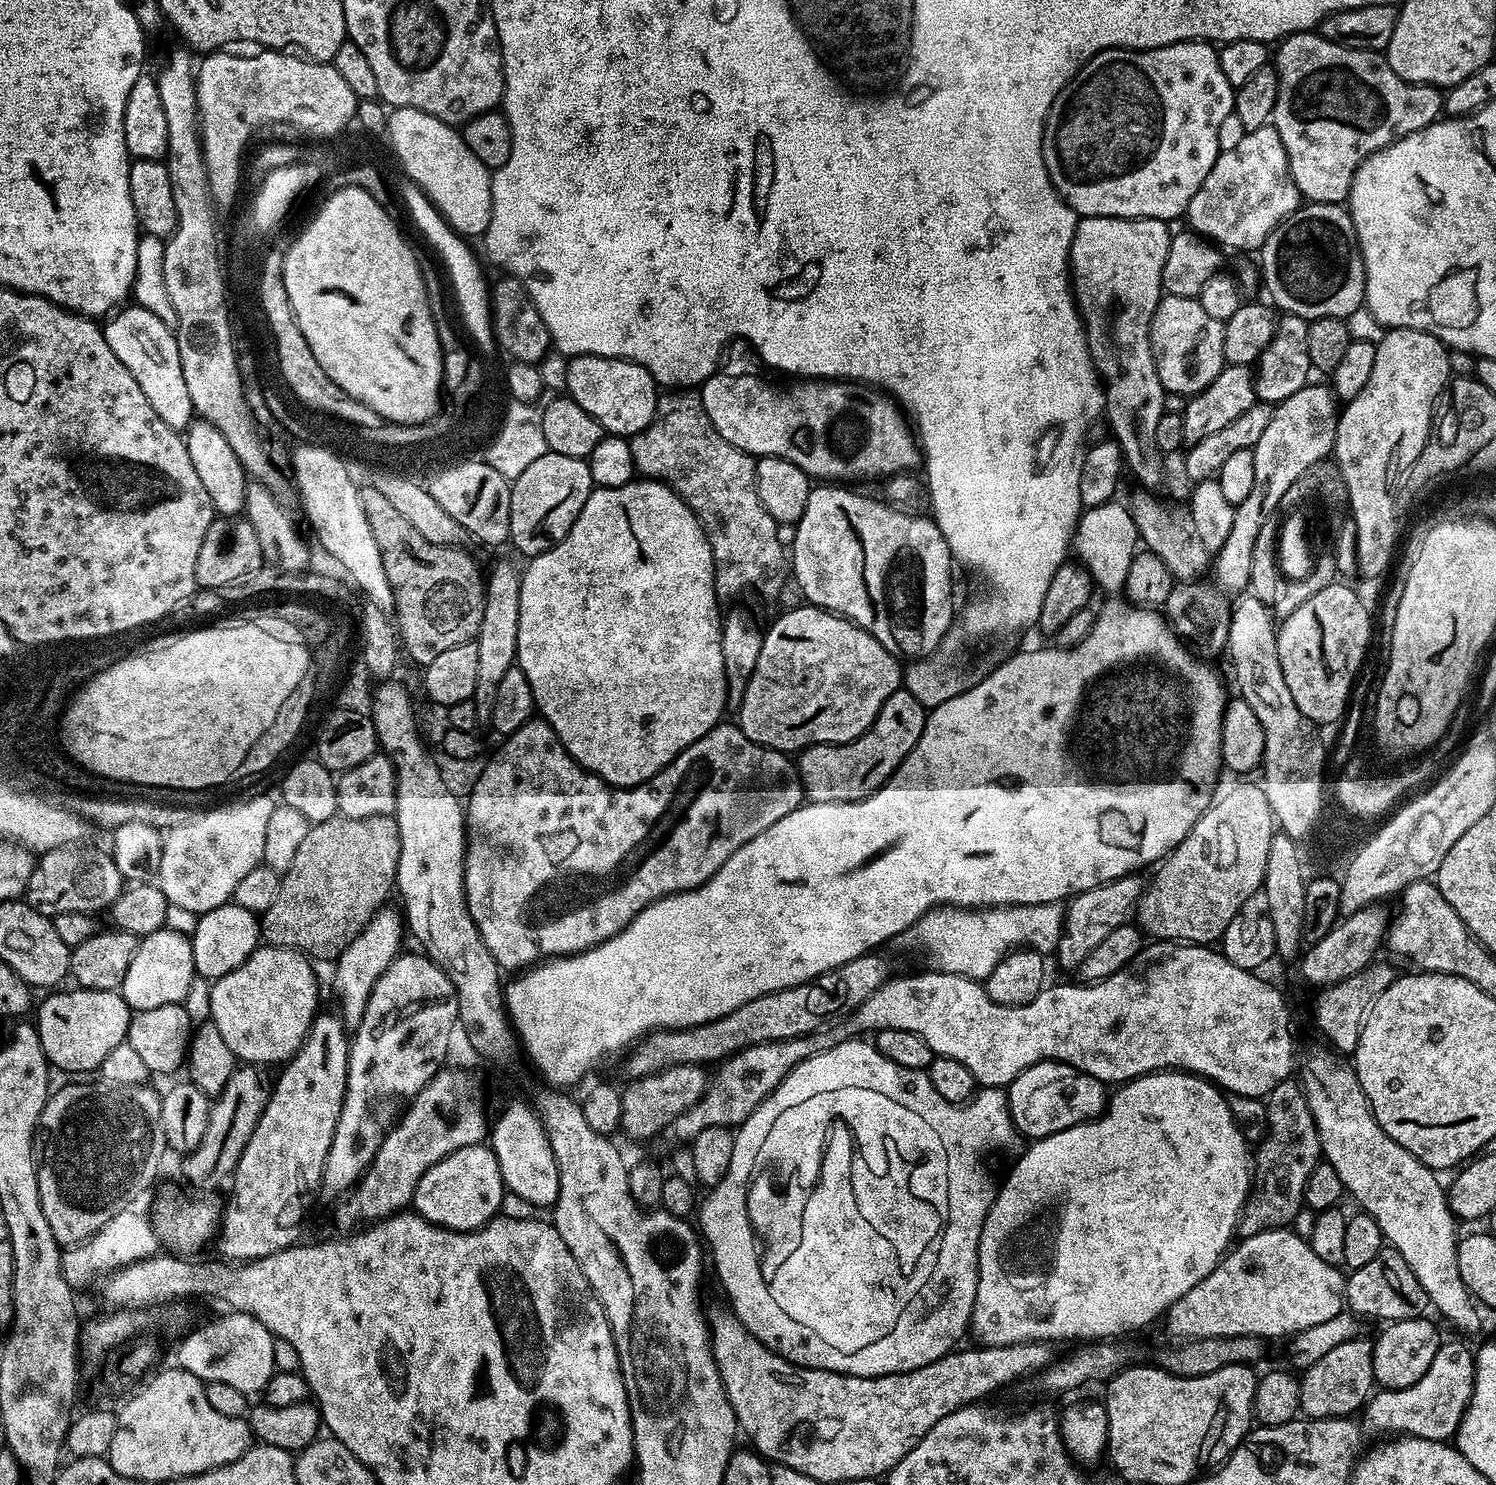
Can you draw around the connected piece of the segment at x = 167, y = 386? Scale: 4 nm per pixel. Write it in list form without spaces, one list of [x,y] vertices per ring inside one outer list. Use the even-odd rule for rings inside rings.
[[[125,307],[114,320],[107,321],[108,325],[103,325],[106,342],[110,350],[114,350],[118,362],[122,362],[122,366],[126,366],[126,370],[134,376],[134,382],[138,382],[142,394],[146,394],[146,402],[154,406],[154,414],[158,414],[158,418],[162,418],[162,422],[172,429],[187,429],[193,423],[194,409],[190,402],[190,390],[186,390],[186,378],[182,374],[176,333],[167,329],[150,310],[131,307]]]

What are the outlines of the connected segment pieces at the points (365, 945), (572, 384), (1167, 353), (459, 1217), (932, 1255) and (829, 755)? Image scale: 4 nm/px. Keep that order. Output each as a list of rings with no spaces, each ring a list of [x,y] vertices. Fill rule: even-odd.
[[[391,906],[377,908],[376,913],[370,918],[370,922],[363,930],[354,938],[354,942],[350,942],[350,946],[346,946],[346,950],[335,961],[336,967],[336,996],[340,999],[340,1012],[341,1017],[344,1016],[358,1016],[363,1017],[367,1010],[368,1004],[370,1008],[370,1001],[373,999],[373,988],[375,983],[378,982],[389,971],[388,968],[391,964],[397,963],[398,957],[401,955],[400,943],[403,942],[404,936],[406,938],[406,924],[402,919],[401,913],[395,912]]]
[[[576,354],[567,361],[565,370],[565,389],[586,414],[590,414],[600,424],[605,433],[631,438],[640,432],[652,420],[656,413],[658,385],[656,379],[634,360],[618,356]]]
[[[1161,295],[1148,327],[1148,341],[1165,393],[1198,393],[1226,367],[1222,350],[1224,325],[1221,317],[1212,316],[1201,306],[1199,299],[1191,295]]]
[[[483,1143],[471,1144],[426,1170],[412,1195],[415,1211],[432,1224],[451,1228],[453,1232],[471,1232],[487,1224],[501,1211],[506,1193],[504,1179],[491,1147]]]
[[[864,1038],[847,1040],[816,1052],[810,1059],[794,1066],[788,1077],[739,1125],[730,1170],[726,1178],[707,1193],[705,1200],[703,1197],[698,1208],[699,1231],[706,1241],[707,1251],[708,1248],[712,1251],[716,1276],[732,1303],[731,1315],[741,1326],[791,1364],[825,1368],[828,1372],[860,1376],[863,1380],[930,1366],[930,1362],[953,1351],[961,1343],[959,1340],[964,1332],[966,1336],[978,1286],[980,1235],[998,1187],[998,1180],[984,1172],[984,1148],[995,1142],[996,1135],[1008,1136],[1014,1132],[1008,1111],[1008,1094],[1003,1087],[984,1086],[967,1102],[959,1106],[951,1104],[934,1090],[927,1071],[898,1066],[883,1056],[875,1043],[868,1041],[867,1044],[866,1041]],[[919,1099],[925,1100],[932,1112],[919,1108]],[[944,1123],[952,1124],[952,1136],[944,1133]]]
[[[897,690],[890,694],[885,701],[875,722],[869,726],[867,732],[845,744],[810,744],[799,753],[798,777],[804,795],[814,804],[846,804],[864,799],[872,795],[877,788],[886,783],[888,777],[896,771],[898,765],[904,761],[906,754],[918,742],[924,729],[925,705],[914,694],[907,690]]]

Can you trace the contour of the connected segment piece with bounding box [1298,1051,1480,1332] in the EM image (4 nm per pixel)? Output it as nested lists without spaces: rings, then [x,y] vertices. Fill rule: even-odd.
[[[1312,1052],[1298,1068],[1299,1083],[1320,1134],[1323,1159],[1334,1166],[1347,1195],[1354,1196],[1360,1202],[1359,1207],[1376,1220],[1383,1239],[1406,1258],[1424,1290],[1427,1303],[1434,1304],[1462,1331],[1478,1331],[1477,1305],[1458,1274],[1457,1221],[1448,1206],[1445,1185],[1440,1185],[1436,1177],[1439,1175],[1433,1169],[1398,1146],[1398,1142],[1382,1130],[1358,1082],[1355,1067],[1349,1061],[1347,1064],[1343,1055],[1332,1052]]]

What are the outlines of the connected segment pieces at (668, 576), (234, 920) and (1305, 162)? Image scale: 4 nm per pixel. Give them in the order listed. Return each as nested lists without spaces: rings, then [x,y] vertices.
[[[633,478],[627,484],[614,486],[613,488],[593,487],[586,498],[585,504],[578,513],[576,520],[569,528],[569,532],[560,541],[553,544],[552,548],[531,557],[527,561],[528,569],[523,569],[520,578],[520,621],[518,622],[518,638],[516,639],[516,664],[526,674],[526,678],[532,687],[532,699],[535,707],[540,708],[539,715],[554,729],[560,736],[560,742],[564,749],[572,755],[575,760],[590,772],[595,772],[601,780],[618,788],[634,788],[638,784],[644,783],[651,776],[657,776],[666,766],[673,760],[678,753],[686,750],[686,746],[690,746],[694,742],[698,742],[698,738],[702,738],[711,728],[715,728],[721,723],[723,712],[726,712],[726,678],[724,677],[724,659],[722,658],[722,642],[720,641],[720,633],[722,631],[722,608],[718,603],[716,594],[716,581],[714,579],[714,565],[712,563],[712,551],[708,545],[708,539],[704,533],[704,528],[700,525],[700,520],[693,514],[691,506],[676,493],[668,484],[661,482],[656,478]]]
[[[234,902],[222,904],[199,915],[190,936],[197,975],[215,982],[236,969],[259,947],[261,930],[259,917]]]
[[[1309,30],[1299,33],[1298,40],[1308,44],[1308,48],[1300,48],[1296,52],[1296,36],[1286,36],[1279,41],[1278,47],[1274,52],[1274,67],[1276,74],[1279,76],[1278,82],[1278,98],[1276,105],[1272,111],[1271,127],[1275,128],[1276,133],[1282,138],[1282,144],[1288,155],[1288,165],[1290,166],[1290,174],[1296,182],[1296,188],[1299,189],[1305,201],[1314,204],[1344,204],[1348,199],[1348,189],[1352,186],[1352,176],[1360,167],[1360,163],[1373,152],[1384,148],[1391,144],[1393,140],[1400,139],[1401,136],[1408,136],[1412,132],[1422,130],[1426,124],[1430,124],[1434,118],[1438,118],[1438,114],[1447,111],[1450,107],[1448,101],[1449,89],[1438,82],[1418,82],[1417,80],[1404,80],[1398,74],[1394,74],[1394,70],[1388,64],[1387,59],[1379,51],[1369,50],[1367,48],[1354,48],[1346,44],[1341,44],[1335,39],[1332,40],[1316,40],[1317,33]]]

